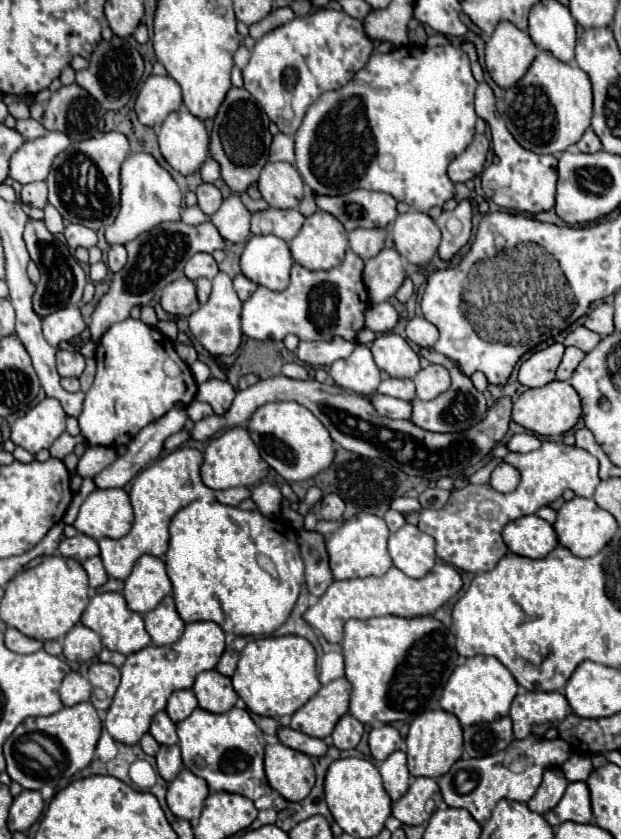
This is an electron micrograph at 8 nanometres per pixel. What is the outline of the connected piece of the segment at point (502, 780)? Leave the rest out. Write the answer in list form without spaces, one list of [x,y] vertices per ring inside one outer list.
[[[541,735],[527,737],[523,741],[513,741],[509,749],[503,749],[501,753],[489,755],[489,757],[475,757],[475,759],[459,759],[449,773],[441,775],[437,779],[443,801],[449,807],[461,807],[467,809],[479,823],[485,823],[491,817],[491,811],[499,799],[511,799],[511,801],[521,801],[527,803],[537,787],[541,785],[543,773],[549,765],[559,765],[565,763],[571,757],[571,745],[561,739],[543,739]]]

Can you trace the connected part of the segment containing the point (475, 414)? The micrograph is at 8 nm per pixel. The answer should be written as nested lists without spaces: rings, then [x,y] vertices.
[[[421,348],[419,354],[430,363],[441,364],[443,367],[447,367],[447,371],[451,373],[451,387],[445,393],[437,395],[433,401],[421,401],[417,397],[413,401],[409,401],[411,407],[413,407],[411,421],[417,427],[421,427],[425,431],[431,431],[431,433],[461,433],[461,431],[477,425],[477,421],[481,421],[485,417],[485,411],[487,411],[483,393],[473,387],[471,379],[465,377],[465,373],[461,373],[461,369],[457,369],[455,361],[449,361],[442,354],[432,352],[426,348]]]

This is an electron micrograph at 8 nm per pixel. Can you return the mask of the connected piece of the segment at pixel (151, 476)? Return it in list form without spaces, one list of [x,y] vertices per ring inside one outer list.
[[[183,447],[183,449],[175,449],[173,453],[157,459],[153,465],[143,469],[132,480],[131,491],[129,491],[134,511],[131,531],[121,539],[109,539],[109,537],[99,539],[101,561],[103,561],[109,577],[127,579],[133,569],[133,563],[141,555],[155,555],[155,557],[165,555],[167,545],[169,545],[169,521],[179,509],[189,505],[191,501],[217,499],[219,503],[225,503],[225,505],[239,505],[243,499],[247,499],[251,495],[251,491],[247,487],[233,487],[233,489],[225,489],[225,491],[209,489],[201,481],[201,473],[199,473],[201,465],[203,465],[203,453],[193,447]]]

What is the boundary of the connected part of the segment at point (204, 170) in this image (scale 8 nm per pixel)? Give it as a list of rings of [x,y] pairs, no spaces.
[[[207,157],[201,167],[201,179],[203,183],[215,183],[219,179],[219,165],[211,157]]]

